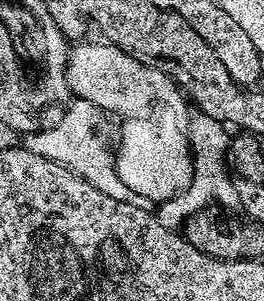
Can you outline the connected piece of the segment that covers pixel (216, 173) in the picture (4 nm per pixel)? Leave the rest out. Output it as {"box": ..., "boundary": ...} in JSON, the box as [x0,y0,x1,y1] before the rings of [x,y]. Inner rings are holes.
{"box":[154,120,238,226],"boundary":[[[219,120],[202,121],[203,125],[199,128],[199,137],[190,141],[191,164],[194,168],[194,176],[186,191],[185,198],[176,199],[171,203],[160,203],[163,212],[156,207],[154,214],[158,220],[171,226],[179,220],[186,222],[194,212],[211,205],[222,206],[224,209],[231,210],[238,205],[237,190],[234,189],[234,179],[229,171],[229,132]]]}

